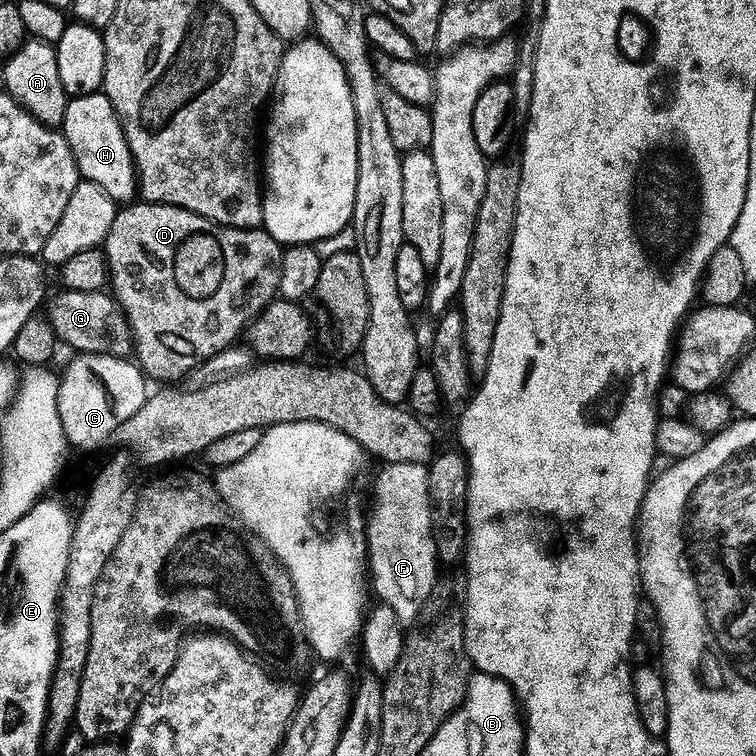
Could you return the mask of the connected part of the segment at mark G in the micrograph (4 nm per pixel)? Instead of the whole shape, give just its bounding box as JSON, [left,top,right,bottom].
[46,291,133,358]

